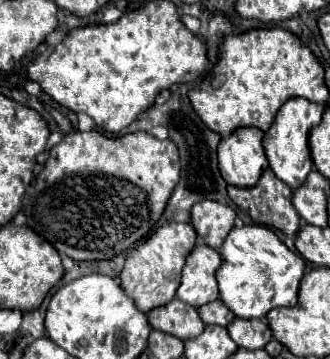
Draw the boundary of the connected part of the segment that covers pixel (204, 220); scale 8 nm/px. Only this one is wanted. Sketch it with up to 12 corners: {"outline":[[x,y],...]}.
{"outline":[[220,202],[192,206],[198,238],[220,250],[236,212]]}

